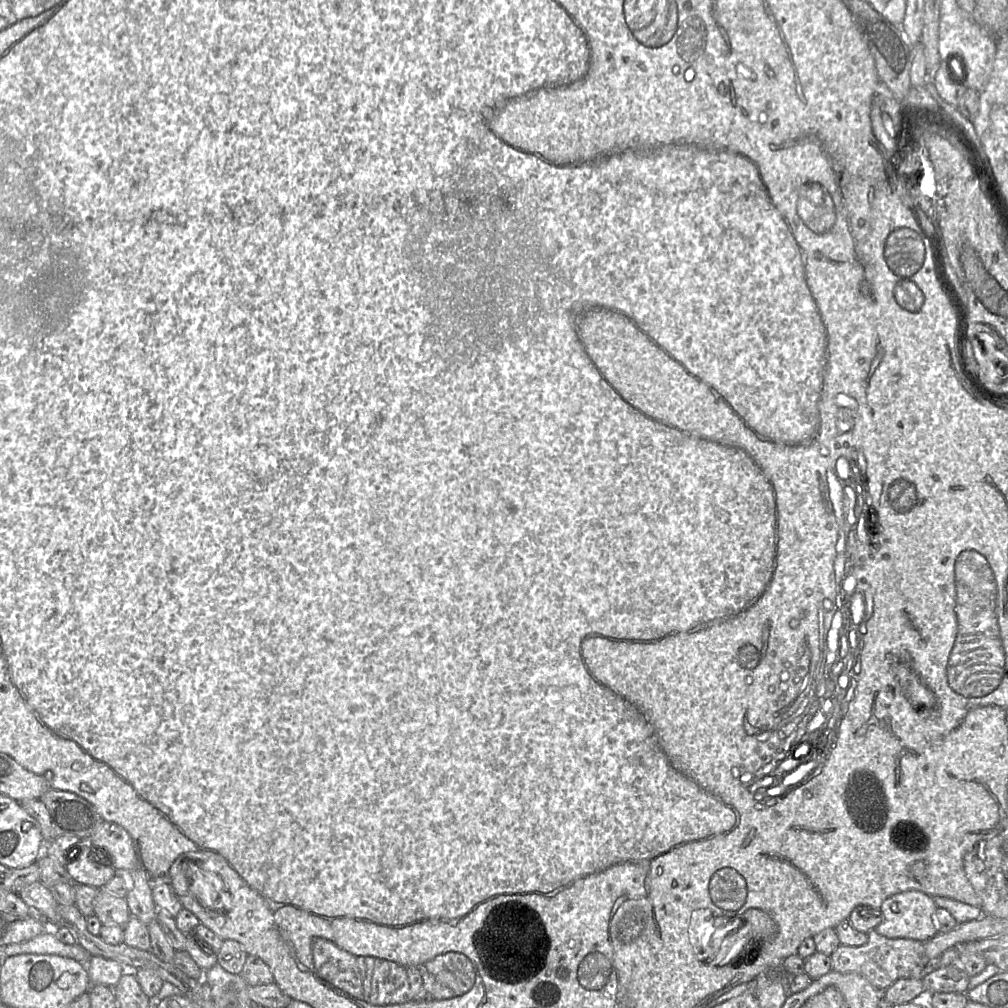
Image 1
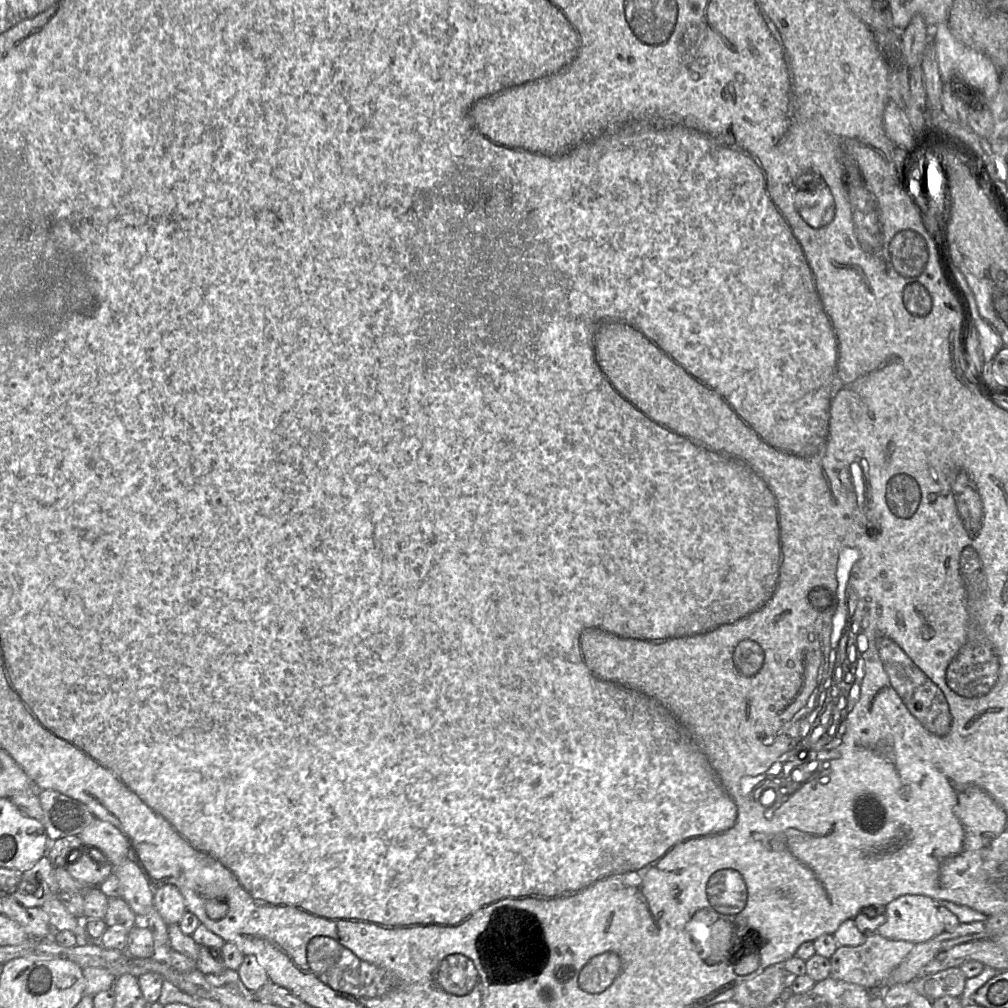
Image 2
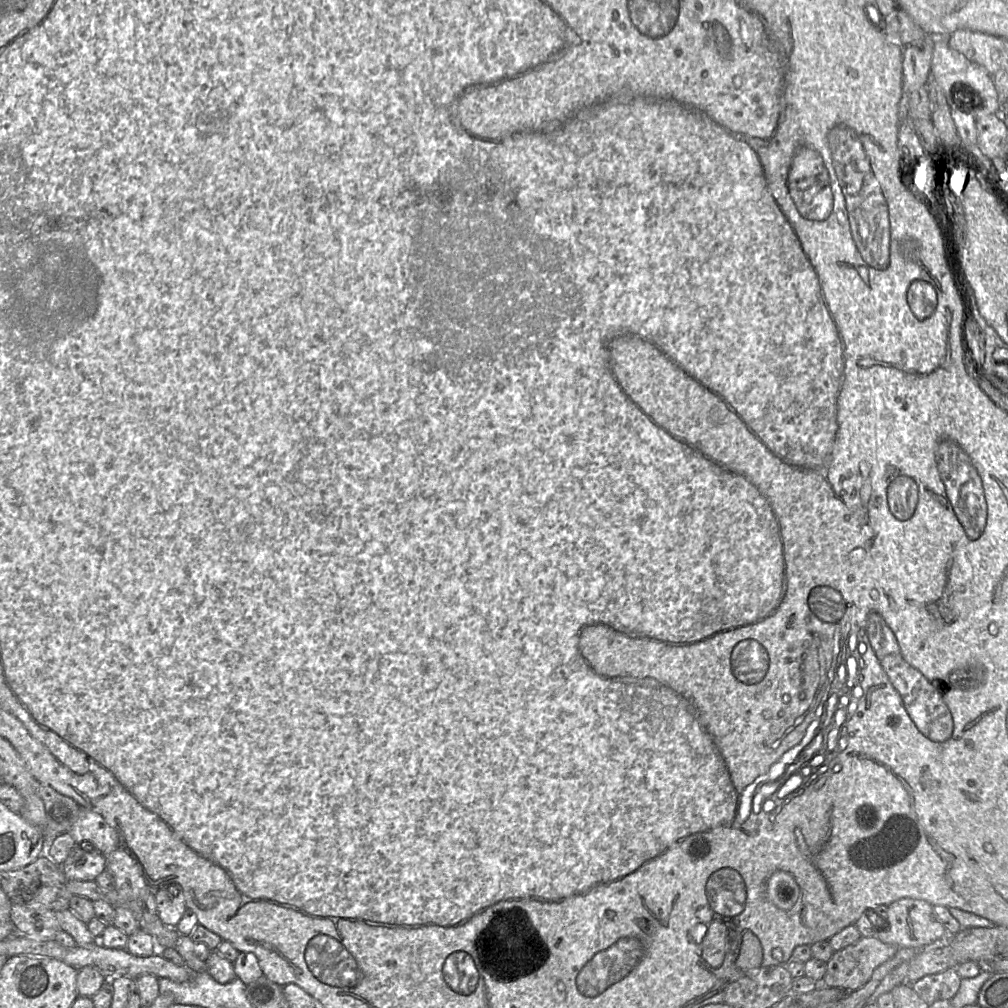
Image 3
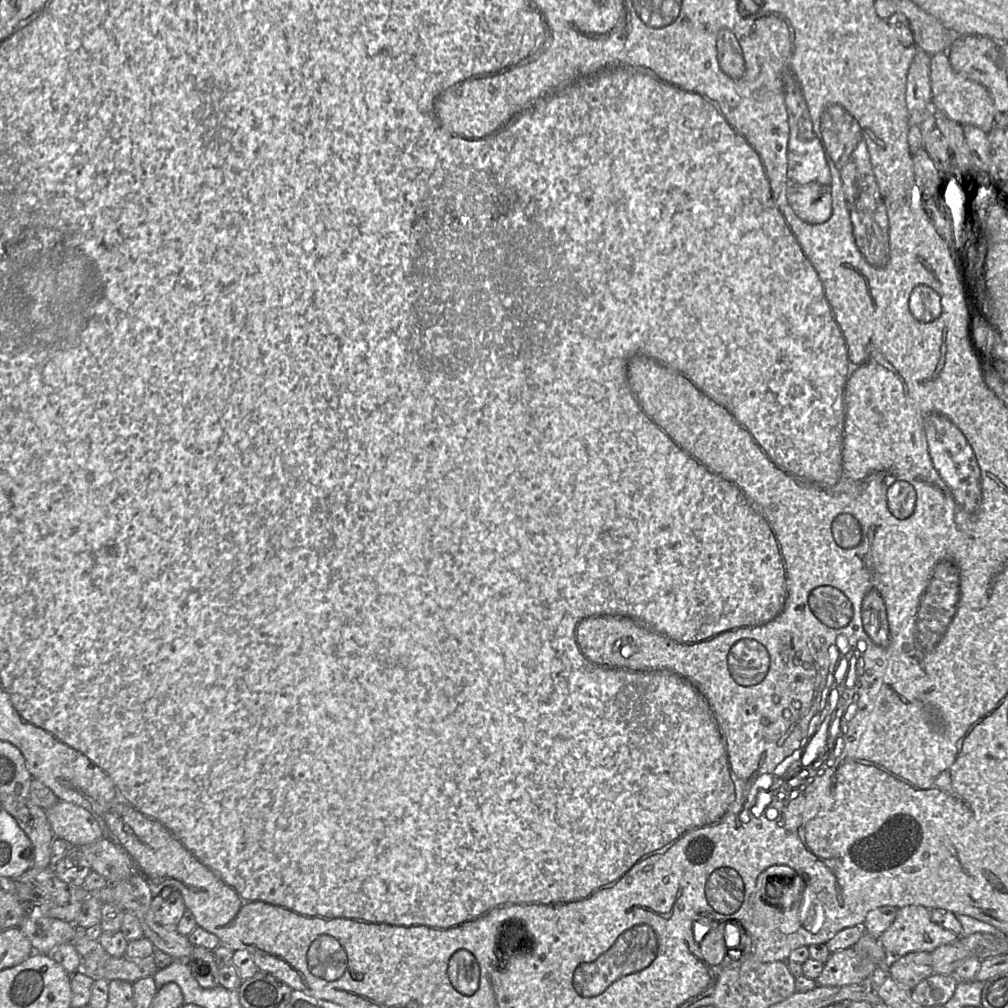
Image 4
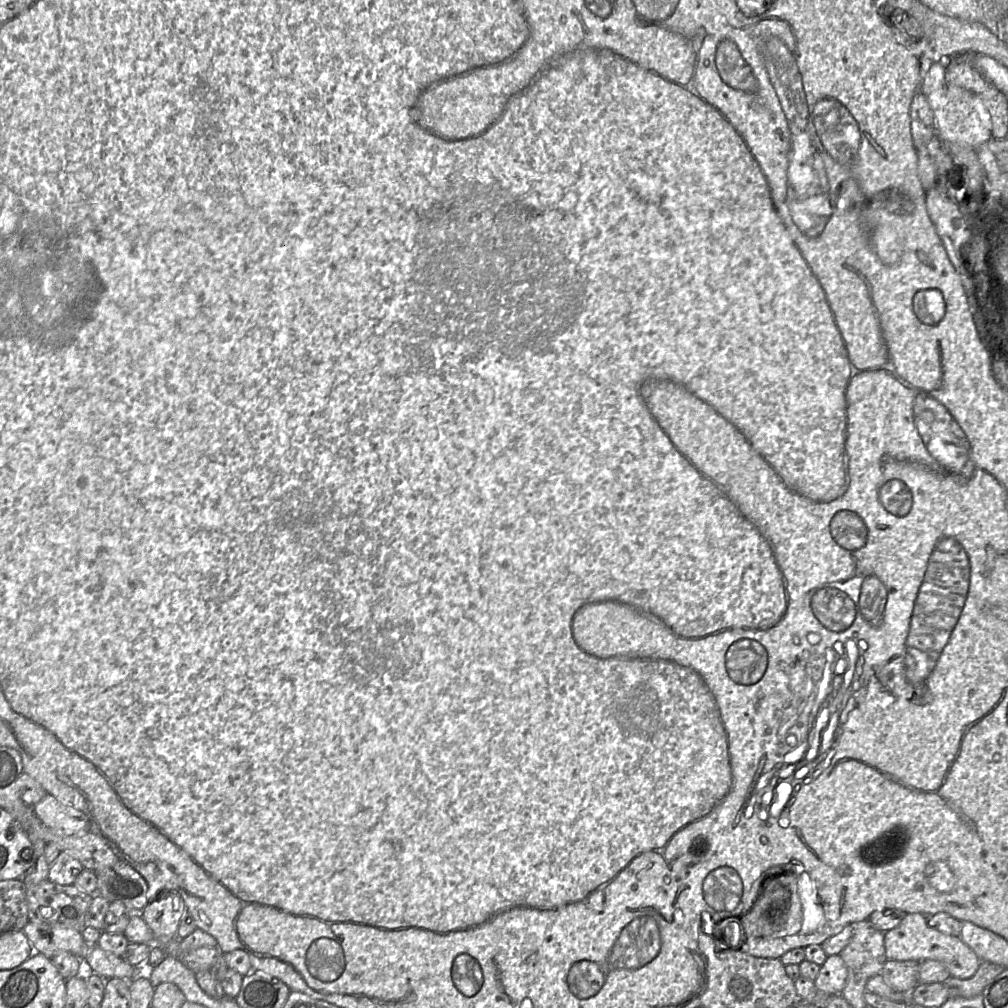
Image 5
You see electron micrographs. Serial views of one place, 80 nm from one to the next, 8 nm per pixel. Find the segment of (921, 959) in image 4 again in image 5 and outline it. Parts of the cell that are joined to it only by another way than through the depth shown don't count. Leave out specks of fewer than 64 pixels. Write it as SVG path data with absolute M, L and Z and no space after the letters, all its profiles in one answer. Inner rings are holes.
M887 960L880 975L893 990L910 993L918 984L919 964L916 961Z

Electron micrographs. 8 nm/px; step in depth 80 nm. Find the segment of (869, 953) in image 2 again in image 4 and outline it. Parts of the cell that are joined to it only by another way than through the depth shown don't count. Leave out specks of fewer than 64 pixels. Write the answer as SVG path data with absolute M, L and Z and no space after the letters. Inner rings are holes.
M852 947L831 953L816 979L820 986L849 986L867 983L877 969L872 960L859 955Z

